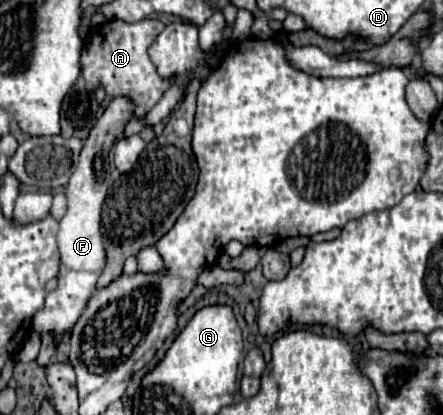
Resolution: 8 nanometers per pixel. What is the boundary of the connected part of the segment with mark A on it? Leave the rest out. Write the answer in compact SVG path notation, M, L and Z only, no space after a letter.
M145 18L135 24L127 24L123 20L107 20L101 24L101 28L91 28L81 50L81 76L87 90L95 92L99 86L103 86L109 98L125 96L137 106L137 110L133 110L133 118L145 118L171 86L167 78L157 74L157 68L147 52L153 44L153 38L157 38L163 28L165 24L153 18Z

